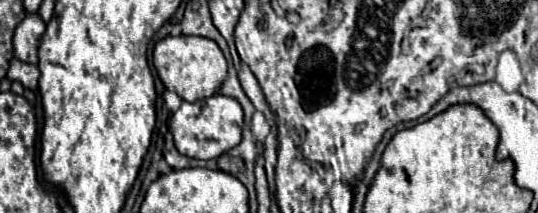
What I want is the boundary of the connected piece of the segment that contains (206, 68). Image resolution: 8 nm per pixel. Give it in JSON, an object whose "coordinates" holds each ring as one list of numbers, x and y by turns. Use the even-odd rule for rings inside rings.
{"coordinates":[[167,36,153,48,153,66,167,90,177,92,181,100,195,102,213,96,227,76,227,60,219,46,201,36]]}

